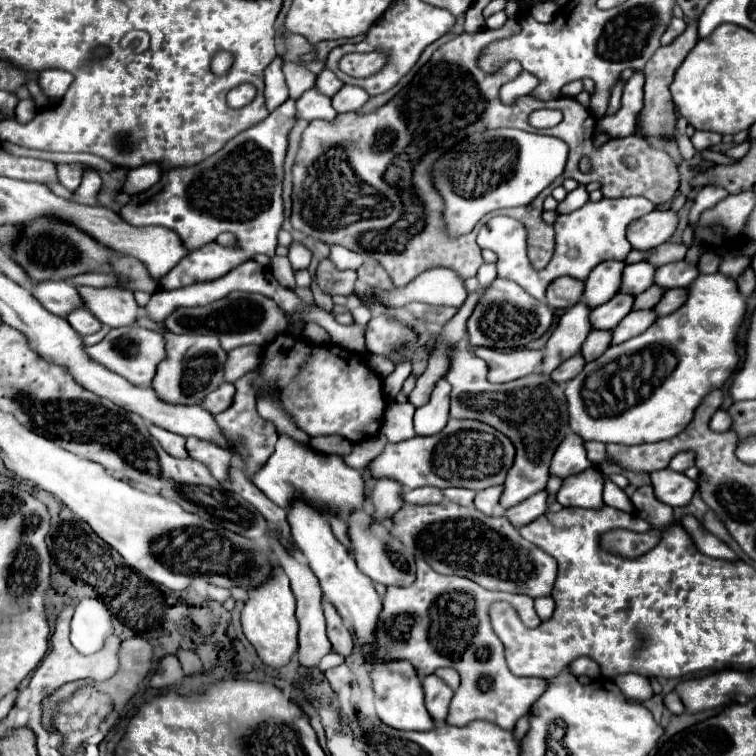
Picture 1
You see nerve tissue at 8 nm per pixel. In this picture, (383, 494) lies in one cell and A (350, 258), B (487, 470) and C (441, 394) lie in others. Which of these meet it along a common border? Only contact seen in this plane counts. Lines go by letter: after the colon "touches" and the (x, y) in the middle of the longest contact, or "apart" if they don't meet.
A: apart
B: touches (391, 480)
C: apart

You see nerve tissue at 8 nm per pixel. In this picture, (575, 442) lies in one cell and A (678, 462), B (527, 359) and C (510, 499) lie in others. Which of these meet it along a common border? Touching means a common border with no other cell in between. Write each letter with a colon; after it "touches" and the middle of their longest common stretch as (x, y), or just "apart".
A: apart
B: apart
C: touches (554, 452)

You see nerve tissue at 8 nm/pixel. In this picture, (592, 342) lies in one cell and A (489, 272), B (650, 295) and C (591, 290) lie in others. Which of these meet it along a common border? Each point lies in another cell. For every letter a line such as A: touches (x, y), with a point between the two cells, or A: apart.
A: apart
B: apart
C: apart

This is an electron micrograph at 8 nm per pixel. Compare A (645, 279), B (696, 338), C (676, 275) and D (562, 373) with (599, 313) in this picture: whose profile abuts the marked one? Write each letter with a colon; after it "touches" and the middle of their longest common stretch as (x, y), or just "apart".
A: touches (626, 293)
B: apart
C: apart
D: apart

